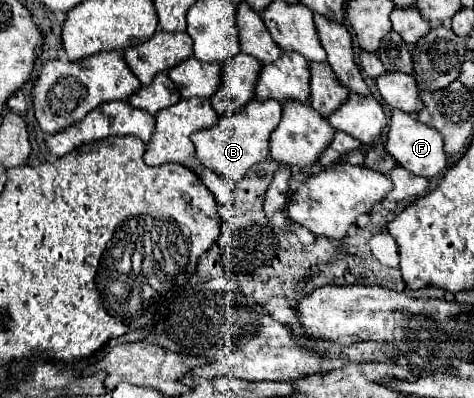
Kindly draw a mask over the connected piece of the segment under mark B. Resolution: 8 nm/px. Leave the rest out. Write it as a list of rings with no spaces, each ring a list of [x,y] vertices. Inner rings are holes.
[[[252,99],[242,111],[220,117],[220,123],[216,123],[212,129],[196,131],[190,135],[190,139],[196,147],[196,157],[200,161],[204,161],[202,163],[204,167],[230,179],[232,183],[238,183],[252,165],[268,159],[268,153],[270,153],[268,139],[280,123],[280,113],[282,113],[282,105],[278,101]]]

